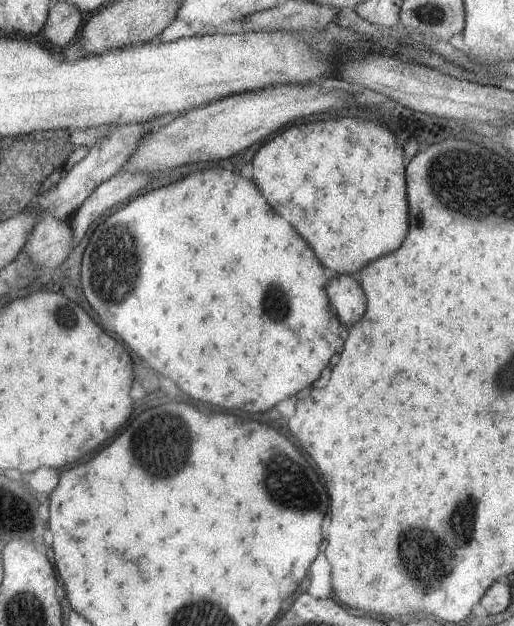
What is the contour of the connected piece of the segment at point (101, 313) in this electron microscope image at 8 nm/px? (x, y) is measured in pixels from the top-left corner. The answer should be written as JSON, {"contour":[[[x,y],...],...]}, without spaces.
{"contour":[[[217,167],[194,171],[183,180],[174,180],[166,186],[133,197],[124,208],[111,213],[97,226],[86,245],[82,257],[82,290],[93,310],[97,312],[97,316],[105,320],[105,324],[111,322],[111,330],[127,344],[129,350],[139,354],[153,370],[157,370],[165,378],[171,378],[187,396],[195,400],[209,402],[213,406],[221,406],[227,410],[243,410],[253,414],[265,412],[273,408],[279,400],[299,392],[301,388],[311,386],[327,368],[331,356],[337,352],[337,342],[341,342],[339,328],[342,322],[337,318],[335,308],[327,298],[326,286],[329,274],[325,276],[325,268],[313,254],[311,246],[297,234],[297,230],[293,230],[289,222],[285,222],[285,218],[281,218],[269,206],[269,202],[255,186],[255,182],[243,178],[241,174],[227,172]]]}

